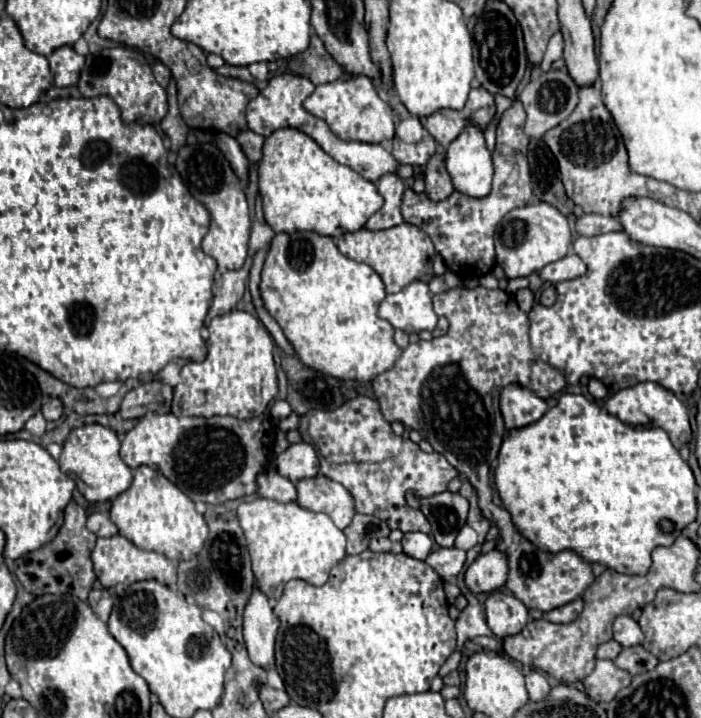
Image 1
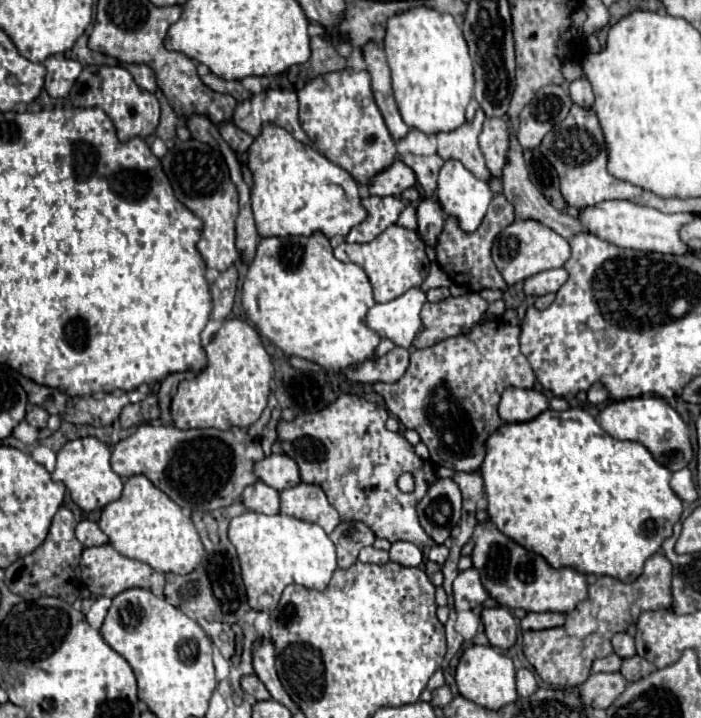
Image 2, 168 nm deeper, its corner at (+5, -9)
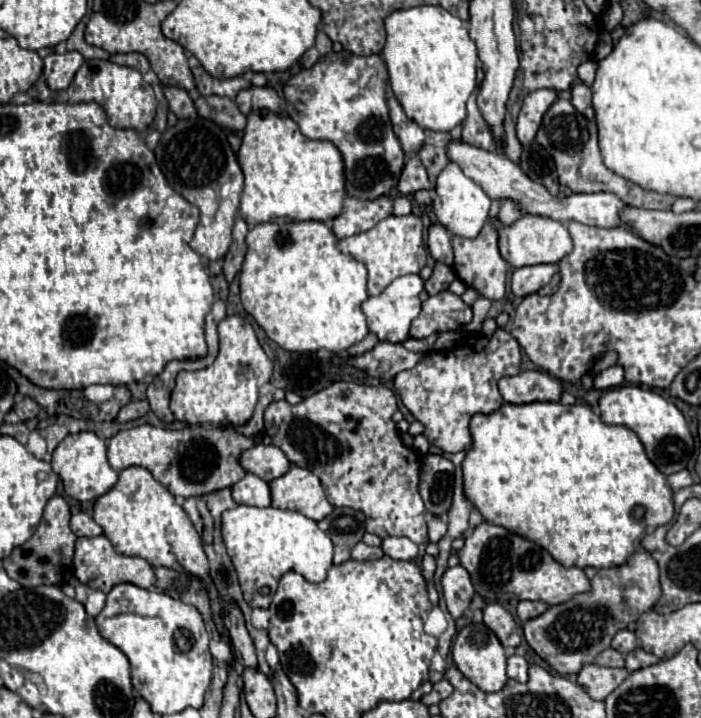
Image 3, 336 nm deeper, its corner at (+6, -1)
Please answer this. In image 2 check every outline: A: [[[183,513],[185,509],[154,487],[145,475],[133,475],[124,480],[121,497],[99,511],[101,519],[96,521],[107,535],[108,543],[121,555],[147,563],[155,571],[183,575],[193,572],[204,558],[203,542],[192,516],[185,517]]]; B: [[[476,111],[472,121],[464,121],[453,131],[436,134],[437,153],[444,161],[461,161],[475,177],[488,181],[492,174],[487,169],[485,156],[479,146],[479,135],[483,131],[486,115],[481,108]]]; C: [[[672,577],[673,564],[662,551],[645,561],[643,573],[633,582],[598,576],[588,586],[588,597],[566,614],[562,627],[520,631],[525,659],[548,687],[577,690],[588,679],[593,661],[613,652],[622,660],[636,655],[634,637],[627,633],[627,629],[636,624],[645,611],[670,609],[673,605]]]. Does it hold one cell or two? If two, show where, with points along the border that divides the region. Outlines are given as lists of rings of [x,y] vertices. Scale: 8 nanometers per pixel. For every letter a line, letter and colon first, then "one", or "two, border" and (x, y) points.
A: one
B: one
C: two, border (626, 632), (619, 631), (610, 639), (611, 648), (614, 651)

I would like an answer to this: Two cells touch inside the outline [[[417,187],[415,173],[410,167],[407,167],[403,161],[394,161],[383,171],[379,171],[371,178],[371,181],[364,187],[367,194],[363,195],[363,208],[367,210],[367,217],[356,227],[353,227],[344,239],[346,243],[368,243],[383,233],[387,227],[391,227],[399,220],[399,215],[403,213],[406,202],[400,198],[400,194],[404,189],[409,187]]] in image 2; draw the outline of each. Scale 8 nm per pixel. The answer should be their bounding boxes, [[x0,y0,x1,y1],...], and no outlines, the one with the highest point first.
[[364,161,417,196],[344,194,406,243]]

